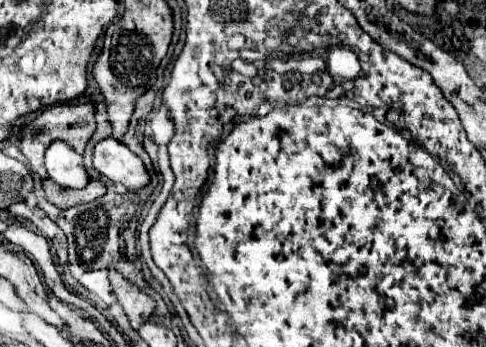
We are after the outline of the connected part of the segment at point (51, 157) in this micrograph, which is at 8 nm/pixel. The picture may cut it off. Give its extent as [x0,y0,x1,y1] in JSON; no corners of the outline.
[45,142,89,188]

